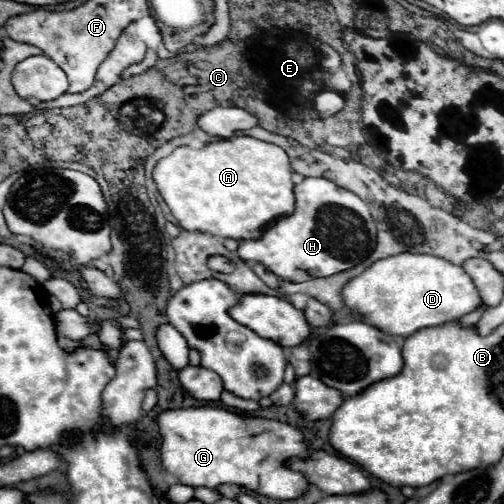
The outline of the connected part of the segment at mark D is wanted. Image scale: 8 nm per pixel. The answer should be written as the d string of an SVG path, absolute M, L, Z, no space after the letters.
M397 254L383 260L377 260L373 266L369 266L361 276L353 278L343 288L343 300L345 306L361 312L373 326L377 326L383 332L389 332L393 336L409 336L421 328L439 326L447 322L457 322L461 316L477 310L483 306L483 300L479 296L479 290L475 288L471 276L463 270L463 266L455 266L443 258L429 256L429 254Z

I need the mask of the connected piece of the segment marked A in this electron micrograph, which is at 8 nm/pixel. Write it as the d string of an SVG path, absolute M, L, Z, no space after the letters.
M245 134L209 142L203 148L179 146L161 158L153 182L181 228L207 232L217 238L253 240L263 230L293 212L293 180L289 156L283 148Z

